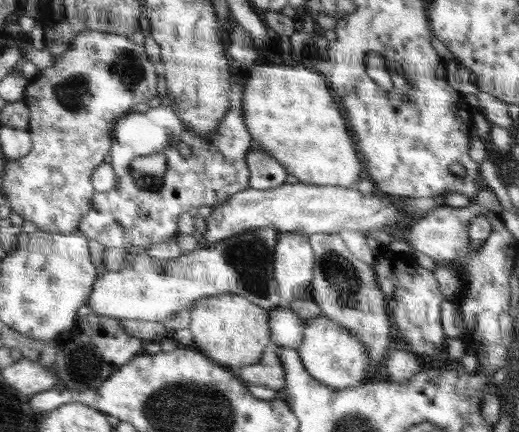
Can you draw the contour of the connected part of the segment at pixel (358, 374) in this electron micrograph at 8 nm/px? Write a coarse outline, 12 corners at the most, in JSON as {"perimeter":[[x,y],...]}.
{"perimeter":[[320,315],[297,351],[305,370],[335,390],[373,375],[352,332]]}

